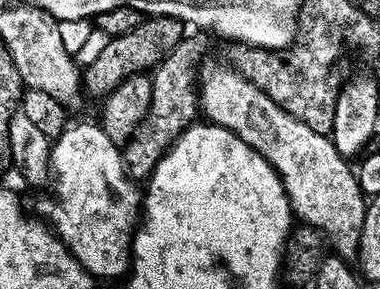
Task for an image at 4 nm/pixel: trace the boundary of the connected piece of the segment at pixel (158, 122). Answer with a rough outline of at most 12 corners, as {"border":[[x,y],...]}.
{"border":[[184,38],[155,67],[147,116],[122,148],[146,181],[199,110],[203,47]]}

